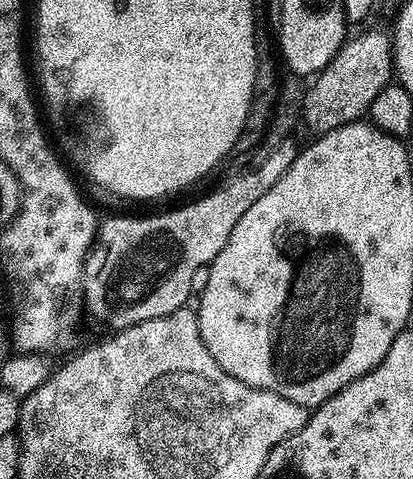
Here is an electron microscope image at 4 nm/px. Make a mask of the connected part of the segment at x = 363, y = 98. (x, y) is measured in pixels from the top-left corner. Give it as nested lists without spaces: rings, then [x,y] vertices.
[[[387,30],[364,31],[361,35],[354,35],[340,46],[339,53],[332,58],[330,65],[326,65],[326,69],[311,80],[312,88],[309,86],[304,92],[302,123],[303,126],[305,123],[310,130],[316,131],[312,133],[333,131],[347,123],[357,122],[367,112],[374,97],[378,97],[378,93],[382,93],[382,89],[386,89],[388,84],[393,82],[392,40],[389,32]]]

